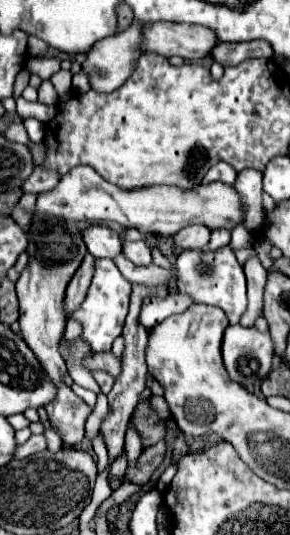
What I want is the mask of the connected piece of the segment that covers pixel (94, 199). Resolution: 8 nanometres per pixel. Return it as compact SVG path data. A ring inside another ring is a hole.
M78 166L72 168L58 186L50 192L38 196L34 214L40 218L56 216L74 222L88 220L112 220L126 228L136 228L140 232L154 232L164 236L174 236L178 230L190 224L206 224L210 230L216 228L234 228L244 222L244 212L240 196L232 186L222 182L212 182L206 186L194 186L190 190L172 188L172 186L148 186L138 190L124 190L116 184L106 182L94 168Z

